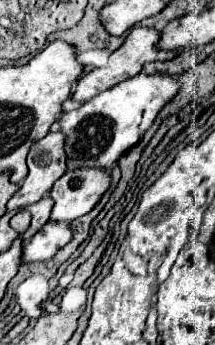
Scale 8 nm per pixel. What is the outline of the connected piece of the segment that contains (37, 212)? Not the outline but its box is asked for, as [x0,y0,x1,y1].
[22,195,52,241]

